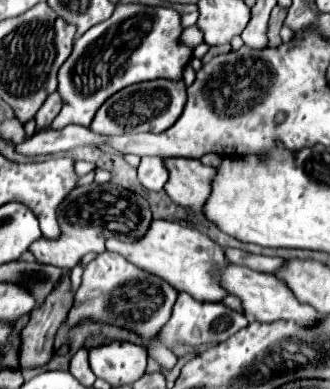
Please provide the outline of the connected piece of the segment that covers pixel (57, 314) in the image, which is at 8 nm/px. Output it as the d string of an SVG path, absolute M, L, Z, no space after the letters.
M65 270L63 276L61 276L61 280L57 282L57 286L45 298L45 302L31 312L29 322L23 328L23 346L21 346L21 356L19 356L21 368L39 368L39 366L45 366L51 360L55 334L57 334L59 326L63 324L63 320L67 318L67 312L69 312L69 308L73 304L73 292L71 292L69 274L71 274L71 270Z

